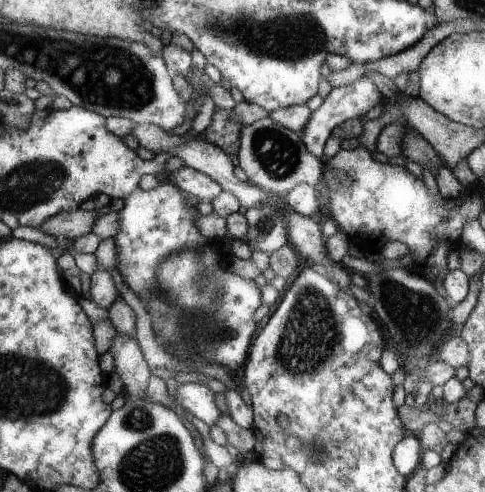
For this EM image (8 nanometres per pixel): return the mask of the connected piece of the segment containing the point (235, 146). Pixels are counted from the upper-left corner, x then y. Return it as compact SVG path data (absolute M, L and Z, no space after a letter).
M216 107L211 124L200 137L217 148L222 148L230 157L236 156L238 150L241 150L241 125L238 123L238 116L232 110Z

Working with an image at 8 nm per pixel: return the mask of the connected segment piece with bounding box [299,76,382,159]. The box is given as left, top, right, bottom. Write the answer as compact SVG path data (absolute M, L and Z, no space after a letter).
M365 76L360 80L356 80L356 82L342 87L333 87L331 92L323 99L323 103L318 110L312 112L312 116L306 124L306 128L299 133L302 143L315 158L325 159L324 146L326 141L330 138L332 130L334 130L336 126L344 125L344 122L347 120L358 119L368 113L374 106L381 103L381 98L382 94L378 91L378 87Z

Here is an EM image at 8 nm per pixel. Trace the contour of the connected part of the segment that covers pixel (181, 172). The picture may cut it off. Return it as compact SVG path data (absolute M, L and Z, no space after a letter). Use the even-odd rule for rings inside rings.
M182 166L173 175L174 182L181 190L200 198L203 202L211 202L218 197L218 194L222 193L220 183L216 183L201 171L193 170L192 167Z

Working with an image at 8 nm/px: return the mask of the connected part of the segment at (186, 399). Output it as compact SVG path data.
M203 383L178 386L176 398L184 410L188 410L209 427L216 425L220 414L222 414L220 408L216 406L216 394Z

